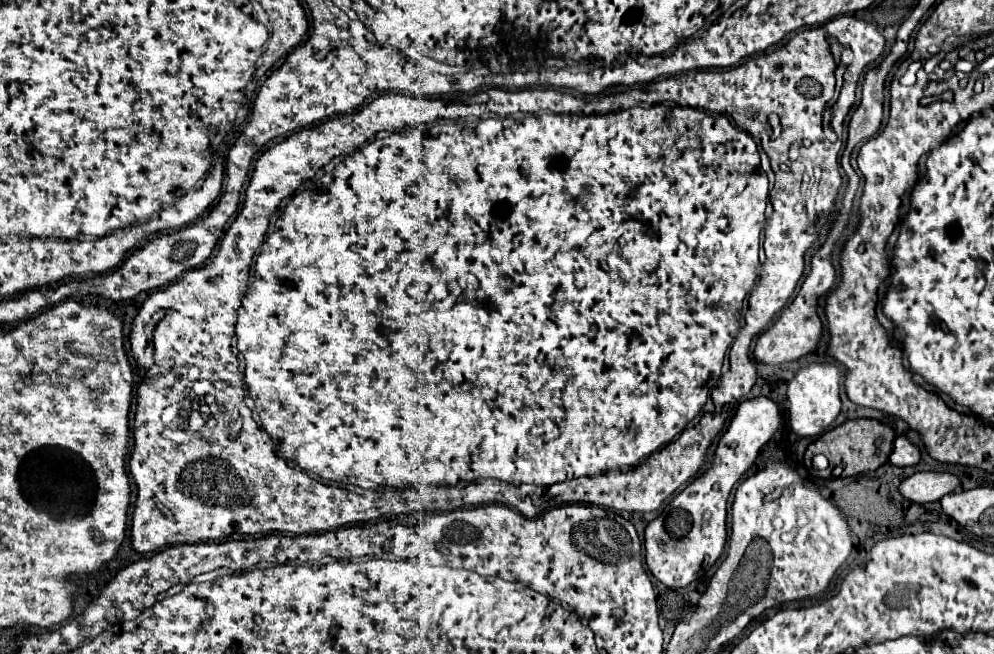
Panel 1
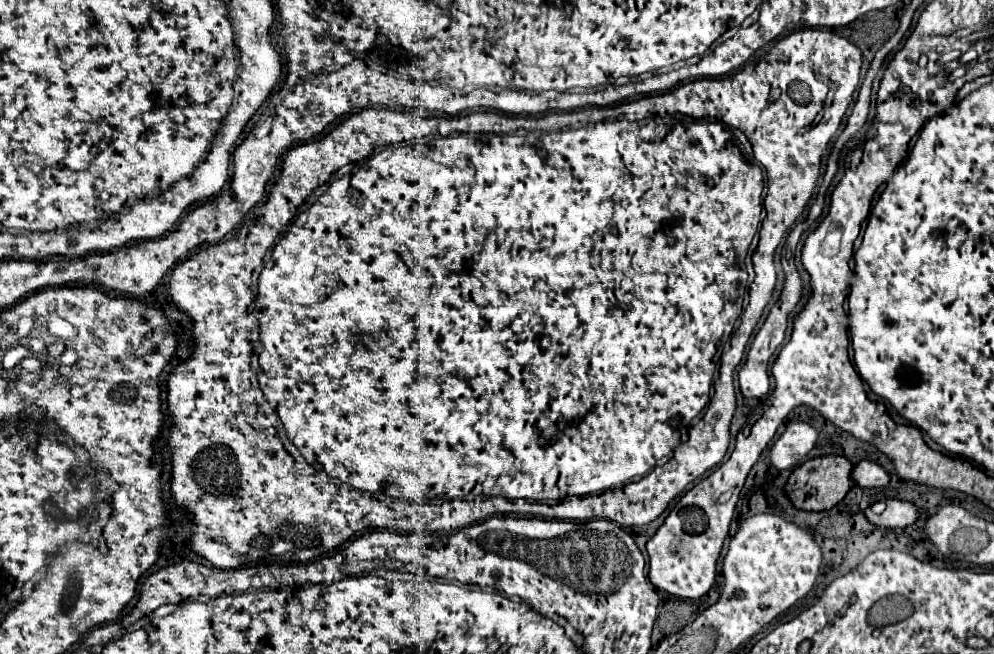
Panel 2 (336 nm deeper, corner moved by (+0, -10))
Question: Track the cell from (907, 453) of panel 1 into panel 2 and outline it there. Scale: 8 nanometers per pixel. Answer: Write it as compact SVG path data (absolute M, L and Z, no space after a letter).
M862 460L860 464L856 464L852 478L862 488L888 486L888 482L890 482L890 474L886 472L886 468L882 468L878 462L872 462L872 460Z

